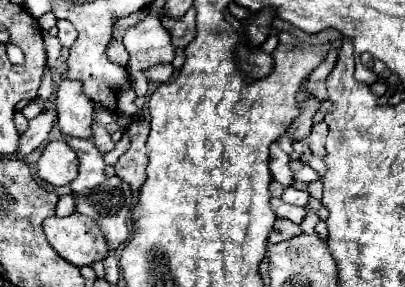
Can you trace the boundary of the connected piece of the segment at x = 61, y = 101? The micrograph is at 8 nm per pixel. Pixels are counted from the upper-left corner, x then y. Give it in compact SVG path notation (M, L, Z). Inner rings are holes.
M62 80L58 86L56 96L56 110L58 110L58 128L62 136L70 138L84 138L92 136L92 100L82 94L82 84L76 80Z

